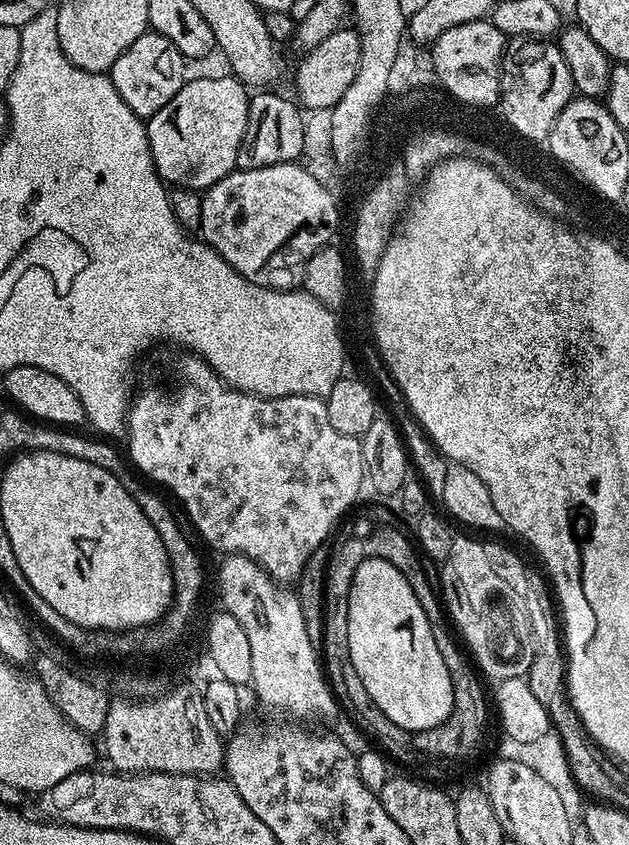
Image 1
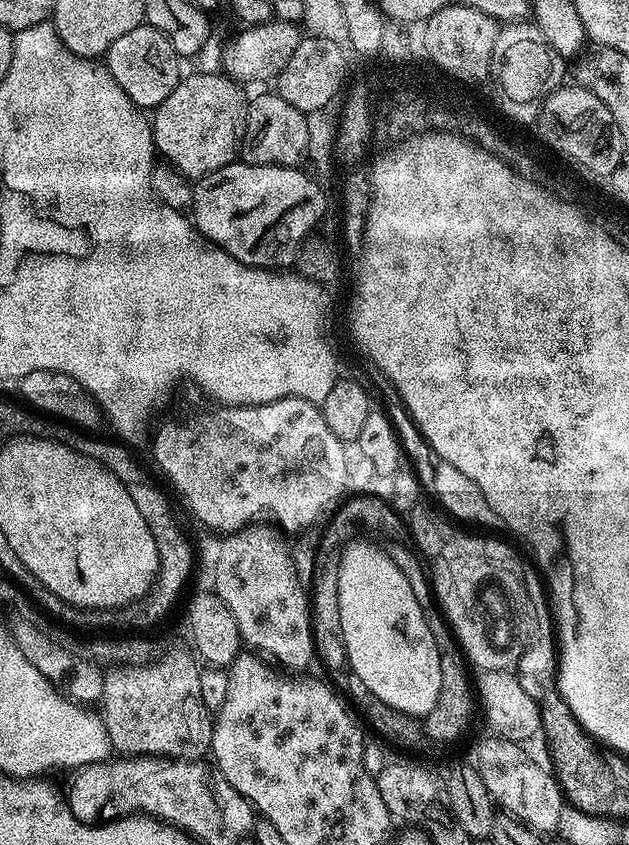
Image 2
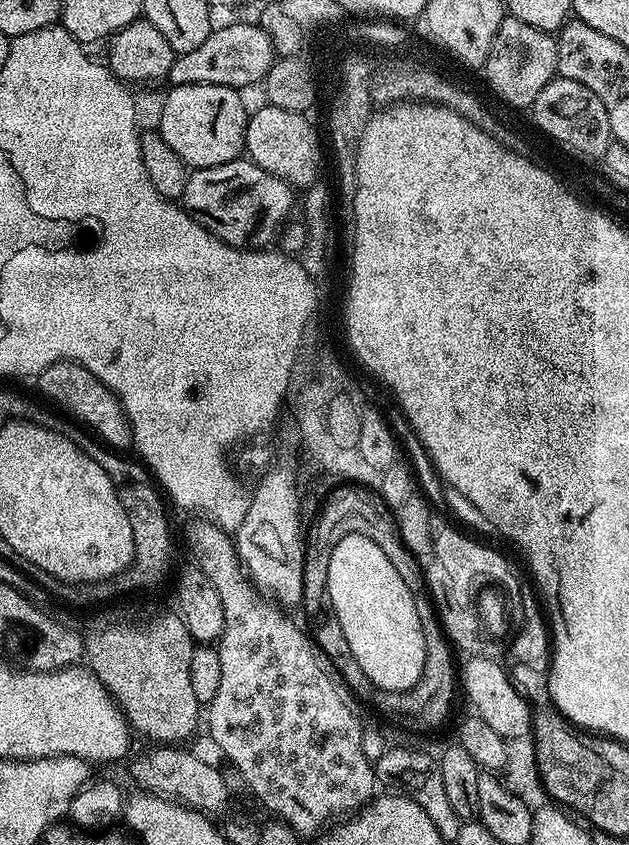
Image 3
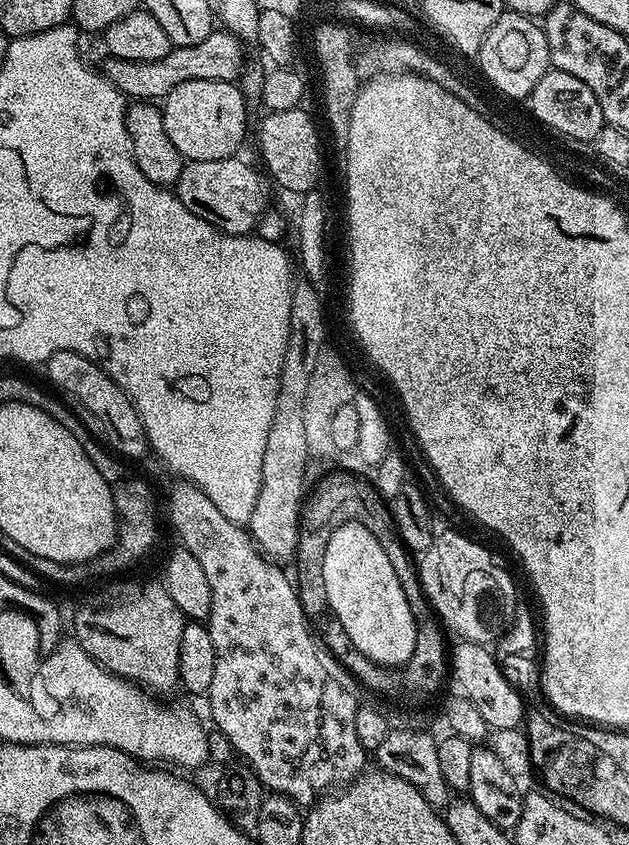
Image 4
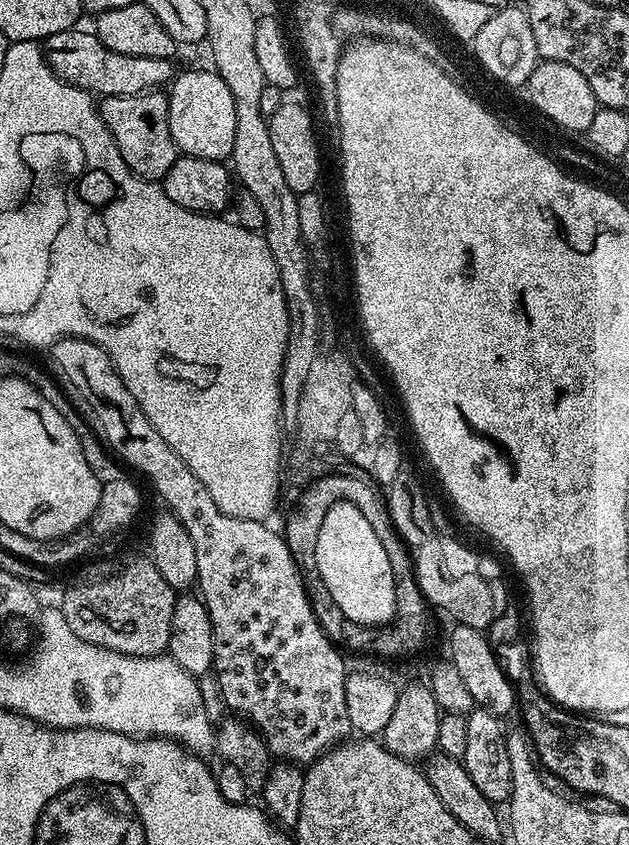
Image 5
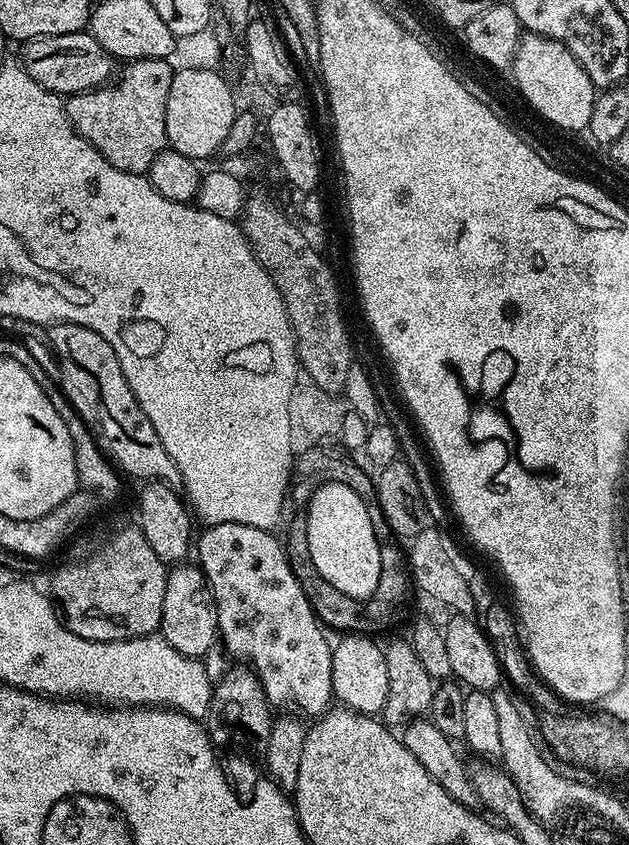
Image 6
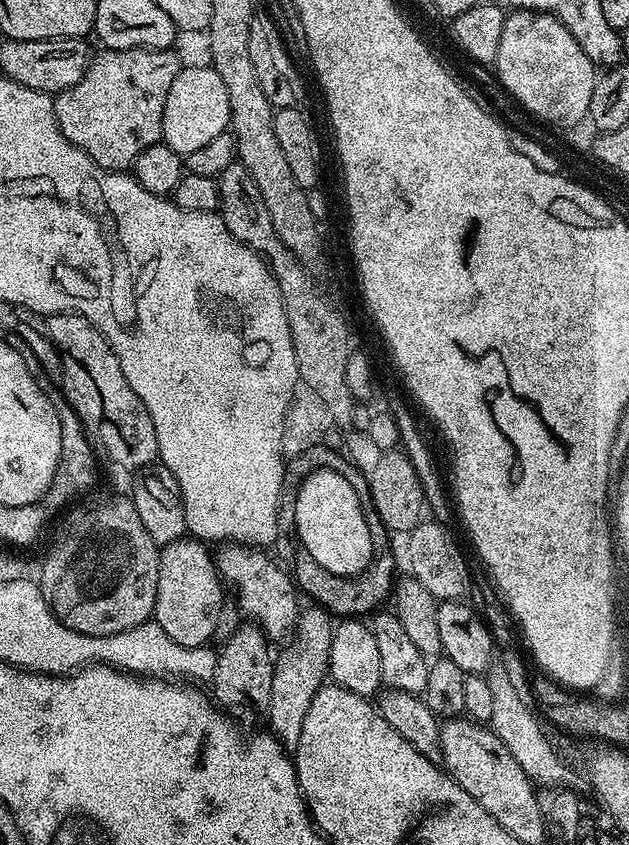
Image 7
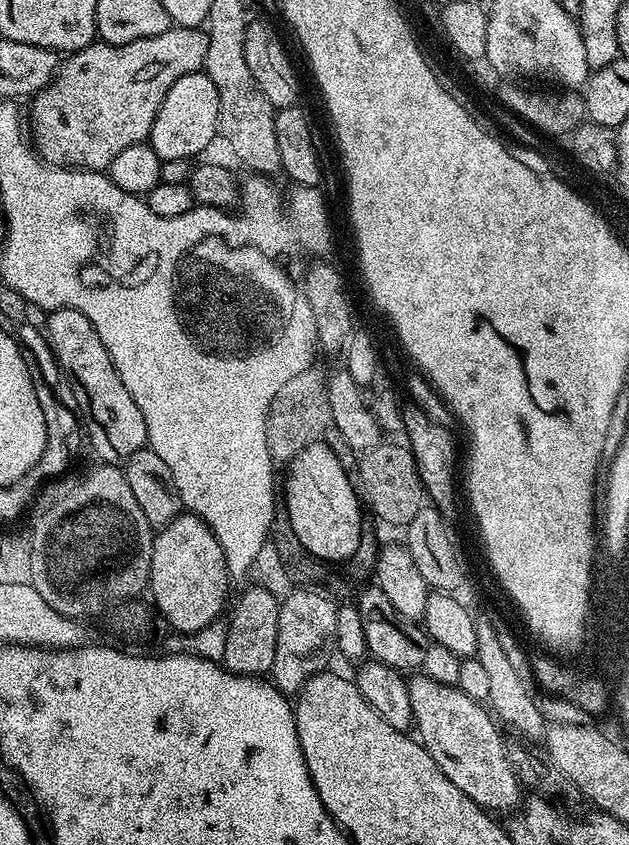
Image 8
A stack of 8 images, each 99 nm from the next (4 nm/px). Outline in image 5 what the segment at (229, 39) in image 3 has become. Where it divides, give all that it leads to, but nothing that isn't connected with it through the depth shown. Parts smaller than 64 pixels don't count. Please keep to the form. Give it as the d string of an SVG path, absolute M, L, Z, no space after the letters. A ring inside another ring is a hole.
M80 31L49 36L46 41L46 59L56 75L82 90L91 92L93 97L141 96L149 90L163 89L173 79L172 60L134 58L134 54L118 54L118 50L110 50L102 43L95 31Z

